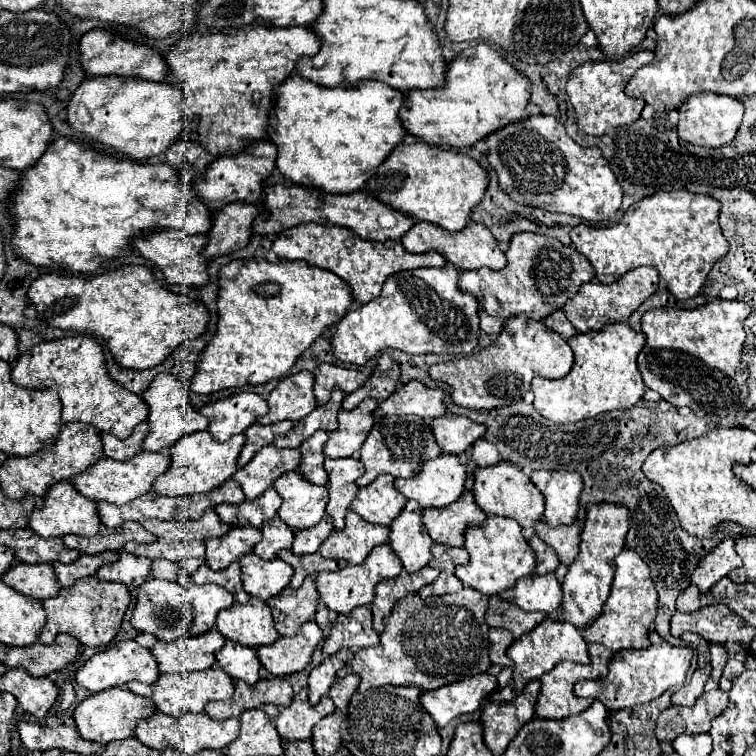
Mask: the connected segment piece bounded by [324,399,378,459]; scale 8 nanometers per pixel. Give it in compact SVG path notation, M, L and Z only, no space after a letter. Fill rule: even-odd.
M364 399L352 411L340 411L340 427L330 435L328 443L324 445L324 455L338 459L338 457L356 457L368 431L374 425L372 411L378 407L376 399Z

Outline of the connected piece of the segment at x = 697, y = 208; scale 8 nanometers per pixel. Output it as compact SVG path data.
M662 191L652 197L644 197L642 201L636 201L630 205L624 213L624 219L614 227L590 227L590 225L576 225L576 229L570 231L570 239L578 253L582 253L594 267L596 279L600 283L606 283L606 275L624 275L630 269L648 265L658 269L660 277L666 281L668 291L676 299L690 299L696 297L698 291L704 285L704 279L714 265L716 259L724 257L728 253L728 241L722 235L720 223L718 223L720 203L710 195L694 195L688 191Z

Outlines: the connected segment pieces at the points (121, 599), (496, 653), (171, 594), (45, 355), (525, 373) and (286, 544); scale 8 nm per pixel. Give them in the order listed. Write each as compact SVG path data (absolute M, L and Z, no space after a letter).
M88 577L88 579L80 579L74 587L62 589L56 597L46 599L42 605L44 605L48 621L40 633L40 639L38 639L40 643L52 645L58 633L70 633L84 647L104 647L114 639L114 635L120 629L124 611L130 605L130 593L120 583L100 581L98 577Z
M490 629L490 661L496 665L508 665L512 667L512 661L504 657L506 649L512 645L514 637L508 629Z
M148 579L138 587L136 605L132 609L132 627L140 633L152 633L160 641L174 641L178 637L196 637L210 631L216 623L220 609L228 609L234 603L234 595L220 585L196 585L188 583L188 589L176 581Z
M88 335L64 337L36 345L28 355L12 363L12 381L18 387L56 391L62 403L62 423L82 421L102 433L128 439L134 427L148 419L148 405L136 393L110 379L102 347Z
M514 315L514 317L506 319L502 333L488 347L484 347L478 353L466 355L462 359L432 365L430 377L436 381L444 381L452 387L450 397L456 405L462 405L468 409L496 409L496 407L504 407L504 405L510 405L510 403L516 403L518 399L522 399L524 393L530 389L530 381L536 375L546 377L546 379L560 379L560 377L568 375L572 365L574 365L574 353L566 345L566 339L562 339L556 331L546 327L544 321L532 321L532 319L526 319L524 315Z
M278 517L262 525L262 535L264 539L254 547L254 553L262 559L276 559L278 551L290 549L294 541L294 531Z

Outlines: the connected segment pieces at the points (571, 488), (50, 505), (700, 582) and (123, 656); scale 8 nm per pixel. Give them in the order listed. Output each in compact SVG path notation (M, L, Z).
M536 471L532 473L532 483L540 489L546 499L546 509L542 521L548 525L572 525L578 513L578 501L584 491L582 475L576 471Z
M60 481L52 489L48 489L44 497L44 507L32 511L30 529L40 537L64 537L64 535L80 535L80 537L94 537L102 529L102 521L98 517L96 501L84 497L74 489L70 481Z
M724 537L706 557L700 559L692 573L692 583L700 591L708 591L716 581L736 567L740 567L740 557L734 551L734 539Z
M134 639L130 641L118 641L116 645L106 647L104 651L94 653L86 665L76 673L76 681L86 687L92 693L116 687L116 685L126 685L130 681L142 681L142 683L154 683L158 681L160 671L158 671L158 663L156 657L152 655L152 651L148 647L138 645Z

